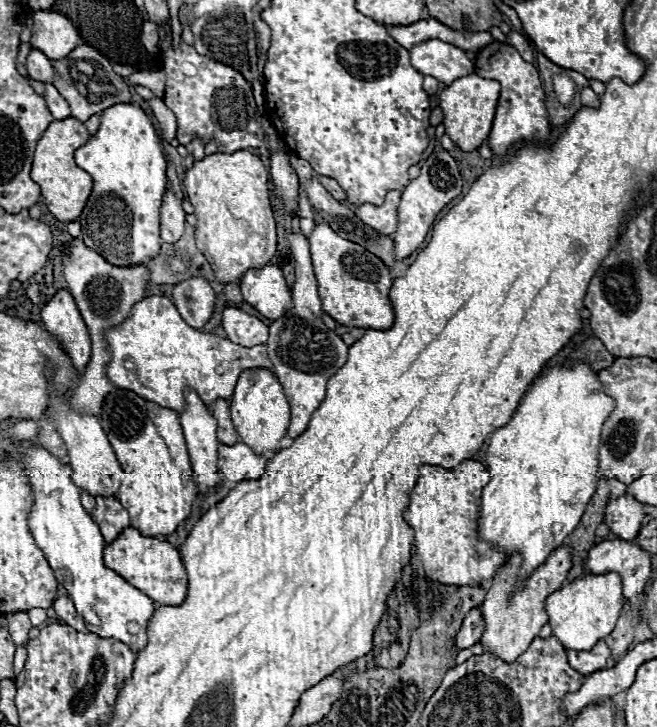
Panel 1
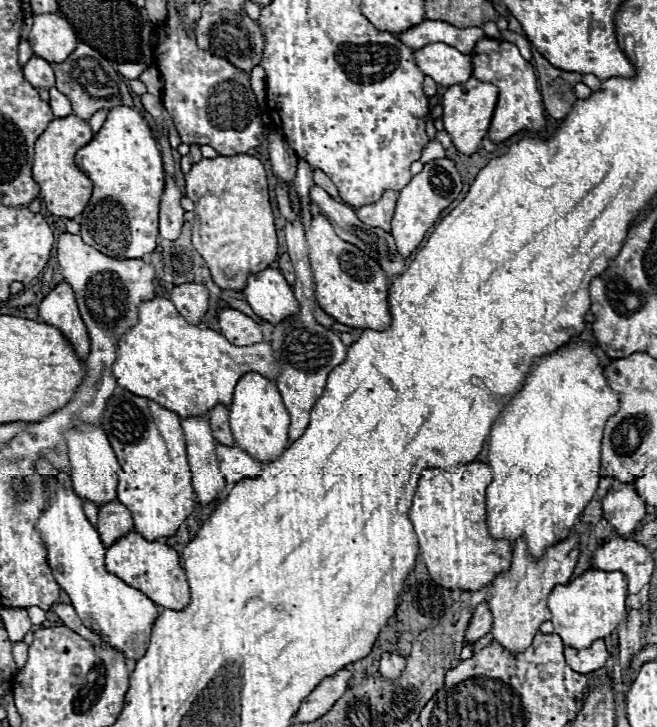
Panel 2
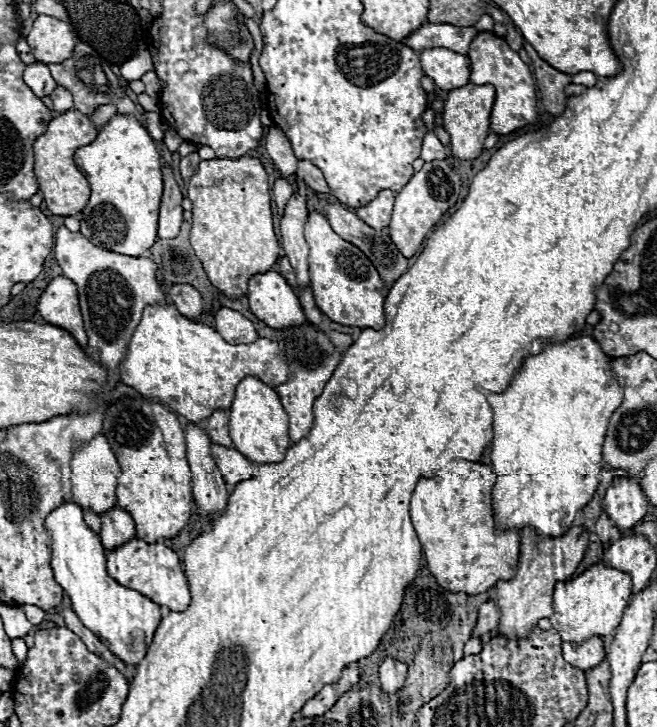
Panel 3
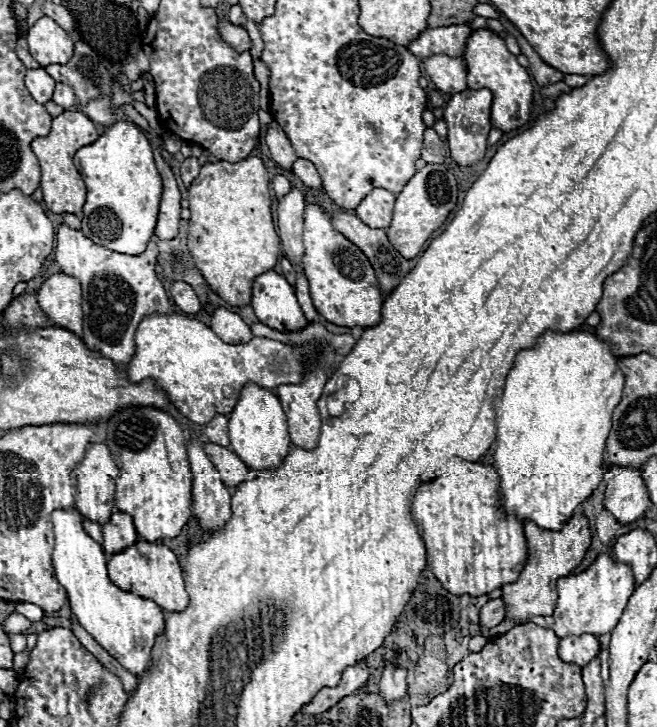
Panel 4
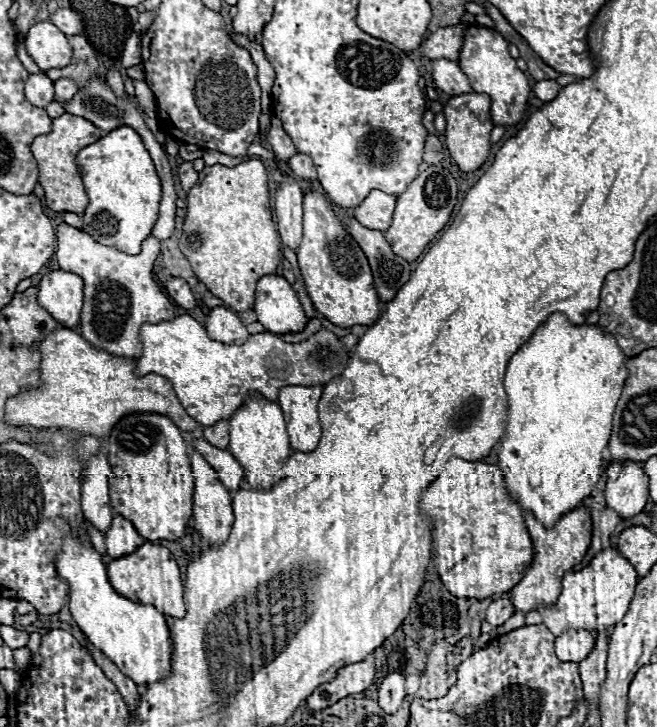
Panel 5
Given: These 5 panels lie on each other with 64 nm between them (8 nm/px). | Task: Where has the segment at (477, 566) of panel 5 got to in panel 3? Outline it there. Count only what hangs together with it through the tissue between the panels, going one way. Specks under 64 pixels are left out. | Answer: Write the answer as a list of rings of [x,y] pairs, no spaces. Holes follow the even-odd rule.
[[[450,462],[446,468],[420,478],[412,494],[410,516],[422,542],[422,552],[430,574],[450,592],[480,594],[498,580],[516,574],[520,534],[496,530],[490,508],[490,490],[496,474],[474,462]]]

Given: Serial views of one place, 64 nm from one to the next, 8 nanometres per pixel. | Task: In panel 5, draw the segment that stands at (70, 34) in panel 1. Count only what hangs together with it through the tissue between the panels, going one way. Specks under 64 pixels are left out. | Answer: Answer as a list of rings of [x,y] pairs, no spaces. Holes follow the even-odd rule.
[[[50,20],[38,22],[30,28],[26,34],[26,50],[42,72],[46,72],[46,68],[62,68],[62,64],[70,64],[72,58],[72,46],[66,34]]]

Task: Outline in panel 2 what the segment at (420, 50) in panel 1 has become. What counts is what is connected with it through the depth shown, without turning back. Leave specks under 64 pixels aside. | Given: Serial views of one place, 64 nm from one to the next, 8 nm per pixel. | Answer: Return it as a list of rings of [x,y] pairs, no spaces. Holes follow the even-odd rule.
[[[442,42],[426,44],[414,50],[414,60],[426,76],[434,78],[436,84],[444,88],[466,82],[472,76],[472,56],[466,56]]]

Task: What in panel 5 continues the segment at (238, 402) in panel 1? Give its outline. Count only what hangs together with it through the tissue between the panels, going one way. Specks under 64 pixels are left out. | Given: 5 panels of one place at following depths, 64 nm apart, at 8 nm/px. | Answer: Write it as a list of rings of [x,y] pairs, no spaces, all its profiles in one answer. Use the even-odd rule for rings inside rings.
[[[260,392],[248,394],[244,404],[230,416],[230,446],[228,450],[234,454],[238,464],[242,464],[246,472],[248,484],[276,484],[282,480],[282,468],[286,464],[286,456],[290,456],[288,432],[282,410],[278,402],[270,402]]]

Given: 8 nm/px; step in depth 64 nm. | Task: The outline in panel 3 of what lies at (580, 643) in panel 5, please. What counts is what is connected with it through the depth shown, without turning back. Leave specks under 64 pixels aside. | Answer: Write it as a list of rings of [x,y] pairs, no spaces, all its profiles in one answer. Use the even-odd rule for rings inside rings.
[[[596,636],[590,638],[590,640],[586,640],[580,646],[564,642],[562,644],[562,654],[564,654],[564,660],[568,664],[572,664],[574,668],[580,668],[580,670],[590,670],[590,668],[598,666],[606,658],[604,644]]]

